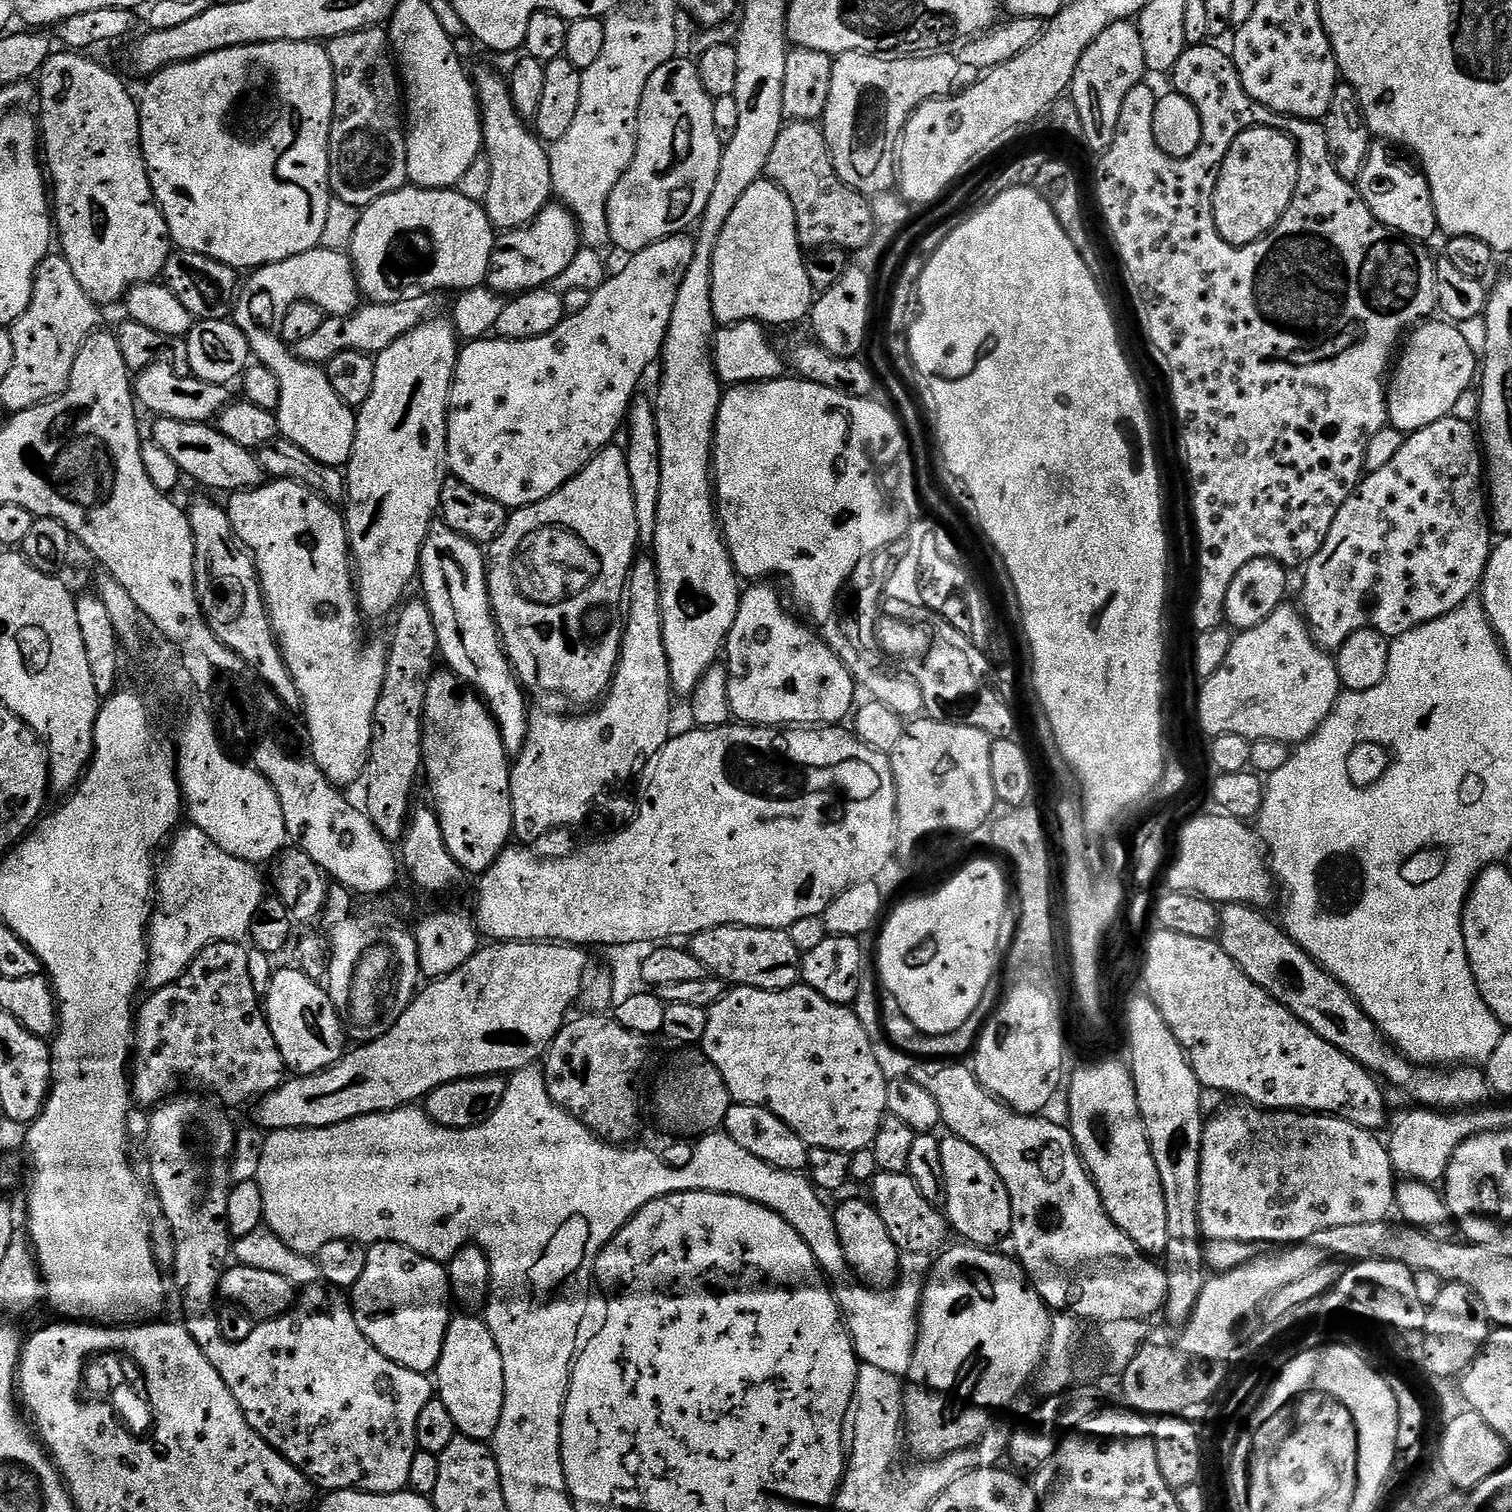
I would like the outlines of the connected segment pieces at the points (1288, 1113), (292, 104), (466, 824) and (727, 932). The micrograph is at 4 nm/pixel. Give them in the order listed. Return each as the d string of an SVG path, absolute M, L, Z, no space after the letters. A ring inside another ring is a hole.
M1240 1106L1244 1108L1236 1108L1233 1112L1224 1112L1221 1116L1216 1116L1207 1121L1204 1125L1204 1141L1202 1142L1202 1150L1200 1151L1200 1234L1208 1245L1206 1248L1206 1264L1209 1269L1215 1270L1217 1273L1223 1274L1232 1268L1237 1268L1239 1264L1245 1264L1252 1259L1255 1244L1280 1244L1276 1246L1291 1246L1293 1244L1302 1244L1306 1238L1310 1238L1314 1234L1318 1234L1320 1230L1330 1230L1338 1226L1358 1226L1366 1222L1378 1222L1379 1220L1387 1221L1388 1211L1392 1212L1395 1205L1395 1190L1398 1183L1397 1173L1392 1167L1392 1159L1388 1153L1385 1141L1379 1140L1379 1135L1373 1134L1367 1128L1360 1128L1357 1124L1351 1124L1348 1120L1341 1120L1339 1116L1329 1116L1327 1114L1309 1114L1299 1110L1261 1110L1255 1106Z
M274 40L265 44L242 44L233 48L211 52L205 56L199 56L196 60L185 60L179 64L169 64L167 68L160 69L149 80L152 81L145 86L144 97L139 97L138 100L140 110L140 149L144 152L144 161L148 167L152 193L156 196L156 205L159 206L160 212L164 216L164 221L168 224L168 235L171 243L177 249L206 254L210 258L214 258L223 264L228 264L237 270L243 270L243 268L255 270L265 264L277 264L291 256L297 256L303 252L311 252L312 249L321 247L322 230L326 230L326 214L330 210L330 202L334 198L334 193L328 182L328 143L332 134L332 120L336 116L336 75L332 69L332 62L328 57L327 47L323 43L310 40Z
M440 670L428 683L424 703L424 742L426 772L432 775L436 787L436 800L440 803L438 815L440 829L444 831L444 841L448 852L455 858L461 869L487 873L500 859L505 848L513 839L512 826L512 768L510 754L502 742L500 727L496 724L487 703L479 695L473 694L462 683L459 676L448 670Z
M741 924L718 926L691 937L690 950L694 954L694 958L698 958L698 962L702 962L702 966L706 966L706 970L715 979L724 981L728 986L757 988L767 992L784 992L788 988L797 987L802 980L802 954L798 950L798 946L794 946L788 931L782 928L755 928Z

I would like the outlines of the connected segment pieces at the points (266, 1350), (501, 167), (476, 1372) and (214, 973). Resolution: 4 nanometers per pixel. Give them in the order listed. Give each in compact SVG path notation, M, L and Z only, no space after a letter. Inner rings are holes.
M312 1286L303 1293L302 1299L296 1307L286 1316L279 1316L277 1320L266 1320L257 1323L256 1328L242 1342L233 1344L216 1338L212 1348L207 1349L212 1360L214 1370L222 1374L222 1382L230 1386L238 1406L242 1406L244 1416L250 1422L250 1426L265 1442L276 1452L280 1452L290 1463L299 1468L309 1480L315 1482L324 1490L355 1490L358 1492L403 1492L408 1488L410 1468L414 1466L414 1458L418 1451L416 1435L418 1434L418 1420L422 1418L422 1412L426 1410L428 1403L434 1398L434 1384L423 1372L415 1372L382 1354L362 1334L362 1330L356 1321L356 1313L352 1311L352 1305L347 1295L327 1287Z
M484 72L480 77L477 75L474 80L482 97L483 151L486 153L486 160L488 156L489 162L492 163L490 190L482 203L489 220L492 221L493 229L525 228L544 208L549 207L554 196L548 161L549 149L537 139L533 129L516 113L505 77L492 72Z
M476 1314L464 1315L468 1316L453 1315L451 1322L448 1323L448 1334L442 1350L442 1358L436 1365L434 1380L438 1385L438 1398L446 1406L446 1410L450 1410L450 1418L454 1418L457 1433L488 1442L495 1437L498 1426L502 1422L502 1406L506 1398L506 1374L502 1366L502 1354L498 1350L498 1342L489 1328L487 1319L480 1317L479 1320Z
M240 942L211 944L182 978L170 986L155 989L151 993L152 997L144 1005L139 1005L134 1020L138 1029L138 1051L134 1056L134 1071L130 1076L132 1094L139 1107L141 1104L147 1110L152 1110L163 1104L169 1099L171 1092L168 1091L176 1084L176 1076L183 1072L188 1076L197 1072L204 1079L206 1087L221 1092L232 1104L240 1104L243 1100L255 1101L267 1096L269 1092L277 1092L284 1085L286 1065L268 1025L265 1005L254 990L249 949L244 946Z

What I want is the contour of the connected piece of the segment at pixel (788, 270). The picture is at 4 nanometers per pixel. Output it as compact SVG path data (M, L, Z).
M756 180L742 194L726 226L722 226L722 234L718 234L712 279L712 309L717 321L724 326L743 320L758 320L765 326L796 324L809 319L813 303L794 206L773 180Z

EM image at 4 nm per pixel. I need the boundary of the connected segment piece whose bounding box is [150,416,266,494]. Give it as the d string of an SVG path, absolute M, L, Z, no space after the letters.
M161 416L153 419L150 440L174 458L181 473L208 488L217 488L223 494L240 491L241 488L255 488L265 479L266 473L260 465L259 455L253 449L238 446L222 434L219 427L211 423L178 422L178 418Z

